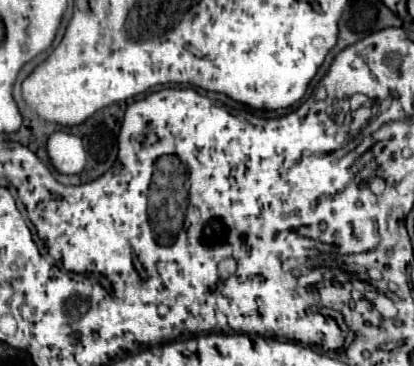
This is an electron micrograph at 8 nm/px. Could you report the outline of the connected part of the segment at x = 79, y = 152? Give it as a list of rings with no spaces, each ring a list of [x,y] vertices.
[[[53,133],[47,145],[53,167],[63,175],[77,175],[85,167],[85,149],[77,135]]]

